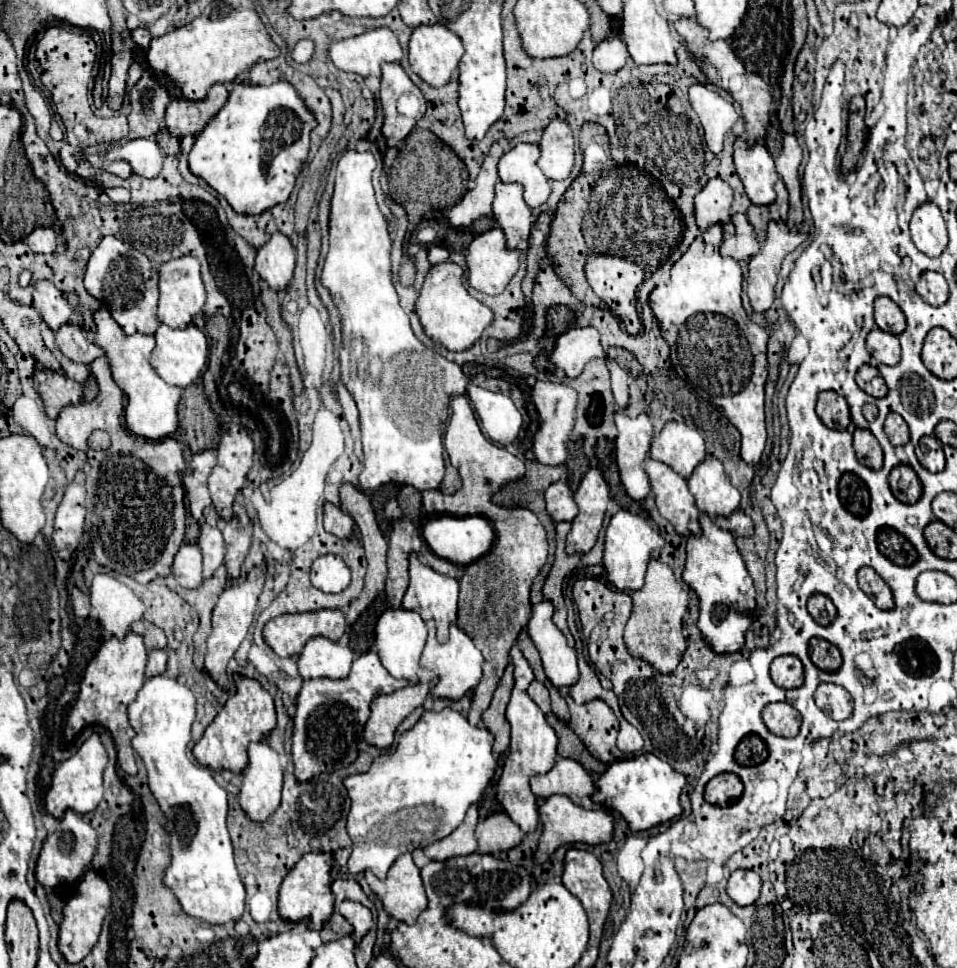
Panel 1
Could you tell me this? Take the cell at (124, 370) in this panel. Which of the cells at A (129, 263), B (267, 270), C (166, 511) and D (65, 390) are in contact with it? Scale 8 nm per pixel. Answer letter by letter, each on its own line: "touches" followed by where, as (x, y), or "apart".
A: touches (121, 327)
B: apart
C: touches (124, 406)
D: apart

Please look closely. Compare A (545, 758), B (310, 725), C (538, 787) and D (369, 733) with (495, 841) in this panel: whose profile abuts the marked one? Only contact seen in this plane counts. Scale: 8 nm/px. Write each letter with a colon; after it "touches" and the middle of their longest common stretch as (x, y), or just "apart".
A: touches (514, 821)
B: apart
C: apart
D: apart

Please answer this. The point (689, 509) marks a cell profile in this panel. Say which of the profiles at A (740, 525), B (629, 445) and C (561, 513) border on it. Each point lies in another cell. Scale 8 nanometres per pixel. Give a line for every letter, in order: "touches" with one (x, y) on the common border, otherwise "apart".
A: apart
B: touches (646, 475)
C: apart

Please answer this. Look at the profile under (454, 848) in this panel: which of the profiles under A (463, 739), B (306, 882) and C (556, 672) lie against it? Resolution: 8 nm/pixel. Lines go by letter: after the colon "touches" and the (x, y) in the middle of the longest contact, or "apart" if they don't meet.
A: touches (453, 830)
B: apart
C: apart

